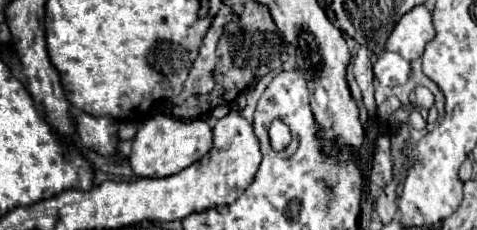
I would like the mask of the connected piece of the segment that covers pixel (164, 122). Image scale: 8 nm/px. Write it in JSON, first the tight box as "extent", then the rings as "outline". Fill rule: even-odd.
{"extent":[129,114,213,178],"outline":[[[159,114],[138,125],[137,136],[133,140],[133,150],[129,154],[129,166],[137,178],[165,178],[181,172],[199,158],[203,158],[213,144],[213,134],[203,120],[177,120],[173,116]]]}

